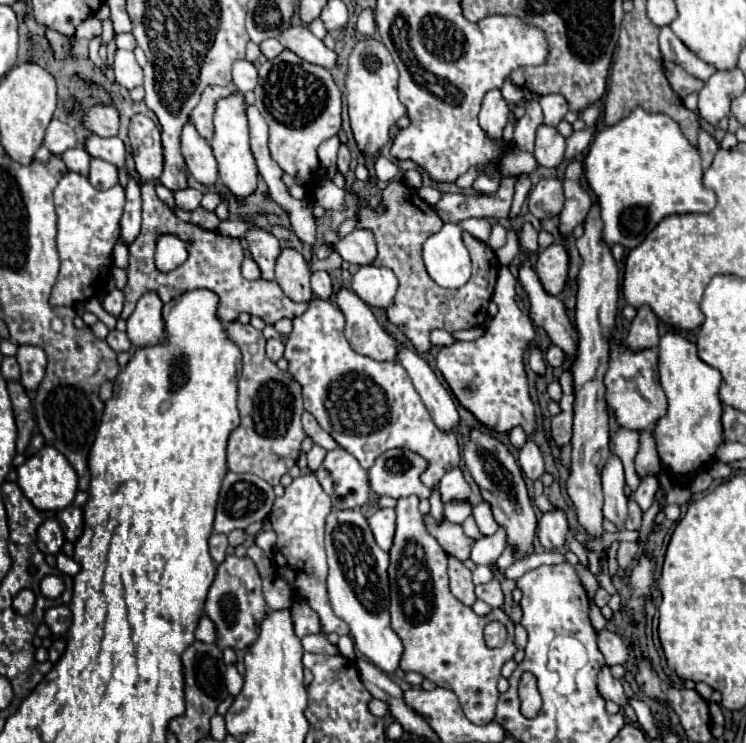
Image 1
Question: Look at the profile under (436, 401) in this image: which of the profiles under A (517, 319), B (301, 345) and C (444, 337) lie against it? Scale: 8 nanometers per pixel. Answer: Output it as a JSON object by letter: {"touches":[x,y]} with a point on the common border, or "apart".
{"A":{"touches":[453,395]},"B":{"touches":[422,399]},"C":"apart"}

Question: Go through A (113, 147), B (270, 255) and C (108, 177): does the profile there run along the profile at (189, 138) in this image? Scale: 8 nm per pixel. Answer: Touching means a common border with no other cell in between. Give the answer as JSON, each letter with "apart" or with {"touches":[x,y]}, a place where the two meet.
{"A":"apart","B":"apart","C":"apart"}

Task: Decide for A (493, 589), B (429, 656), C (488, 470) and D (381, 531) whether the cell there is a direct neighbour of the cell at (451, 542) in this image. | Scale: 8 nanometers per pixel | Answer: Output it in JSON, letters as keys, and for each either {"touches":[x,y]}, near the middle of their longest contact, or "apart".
{"A":"apart","B":{"touches":[433,537]},"C":"apart","D":"apart"}

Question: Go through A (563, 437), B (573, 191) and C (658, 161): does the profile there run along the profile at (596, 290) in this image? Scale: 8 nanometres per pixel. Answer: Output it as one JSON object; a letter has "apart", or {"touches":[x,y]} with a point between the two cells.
{"A":{"touches":[573,403]},"B":{"touches":[580,257]},"C":{"touches":[602,223]}}

